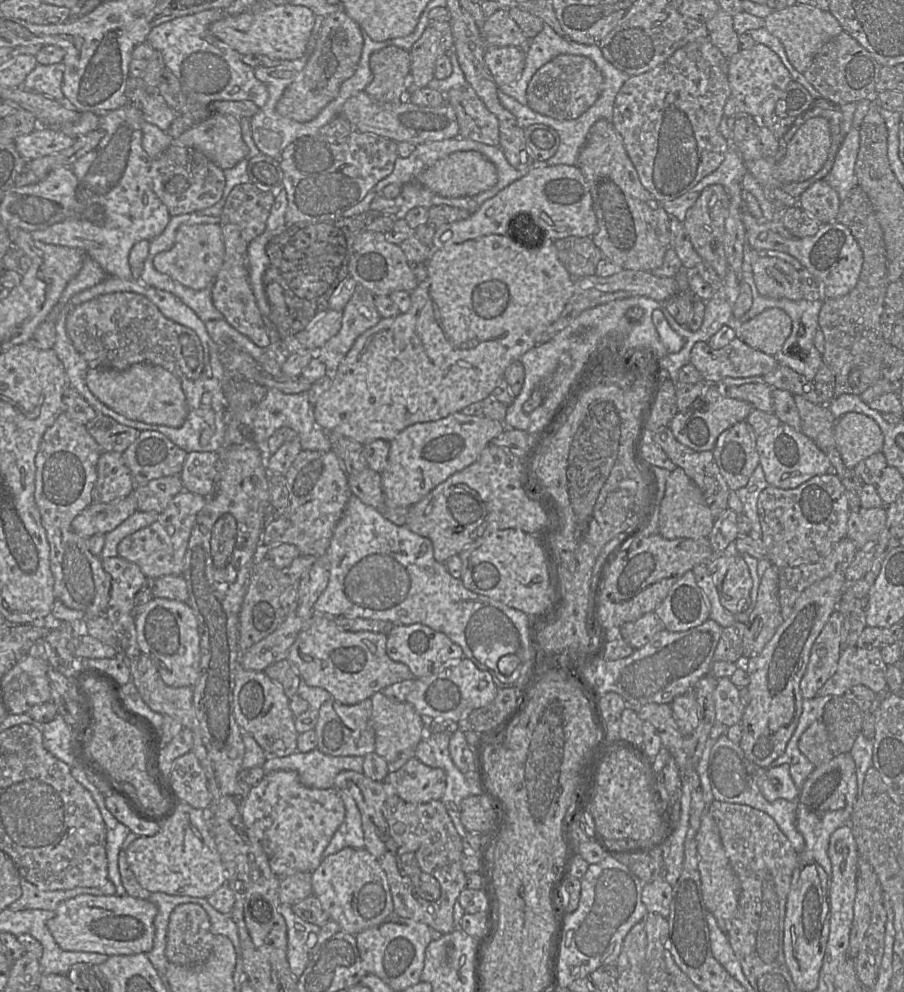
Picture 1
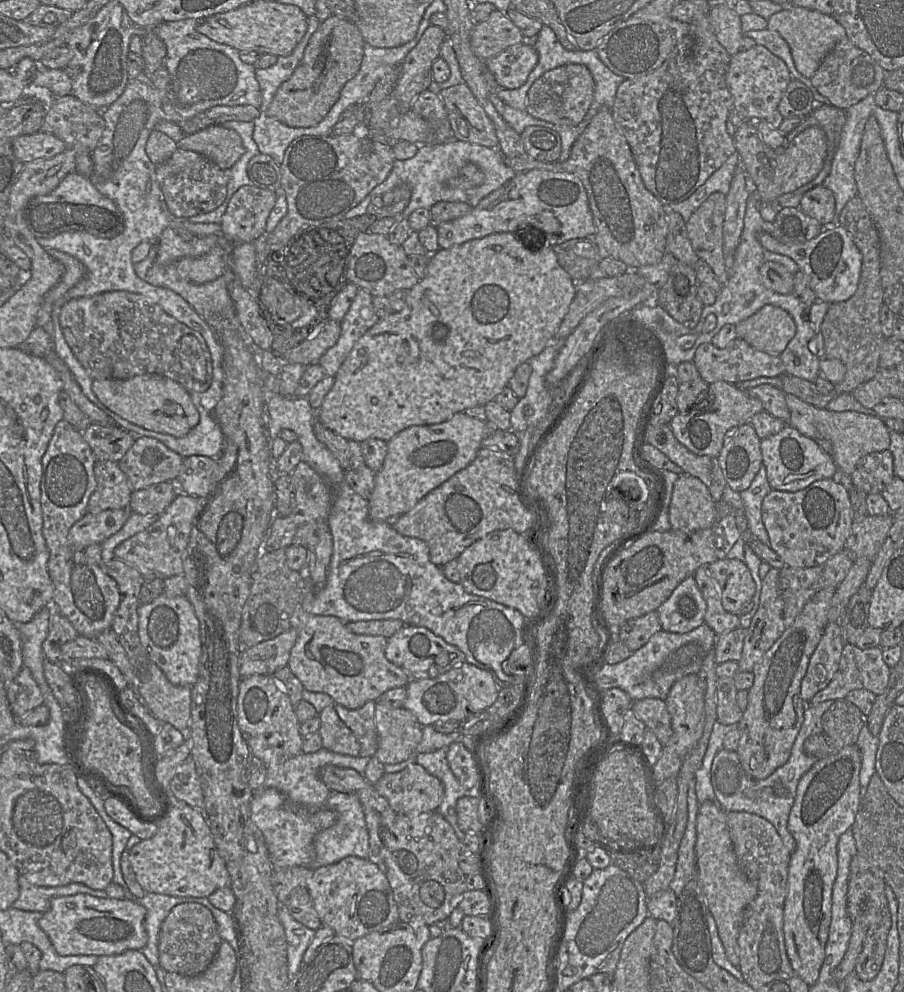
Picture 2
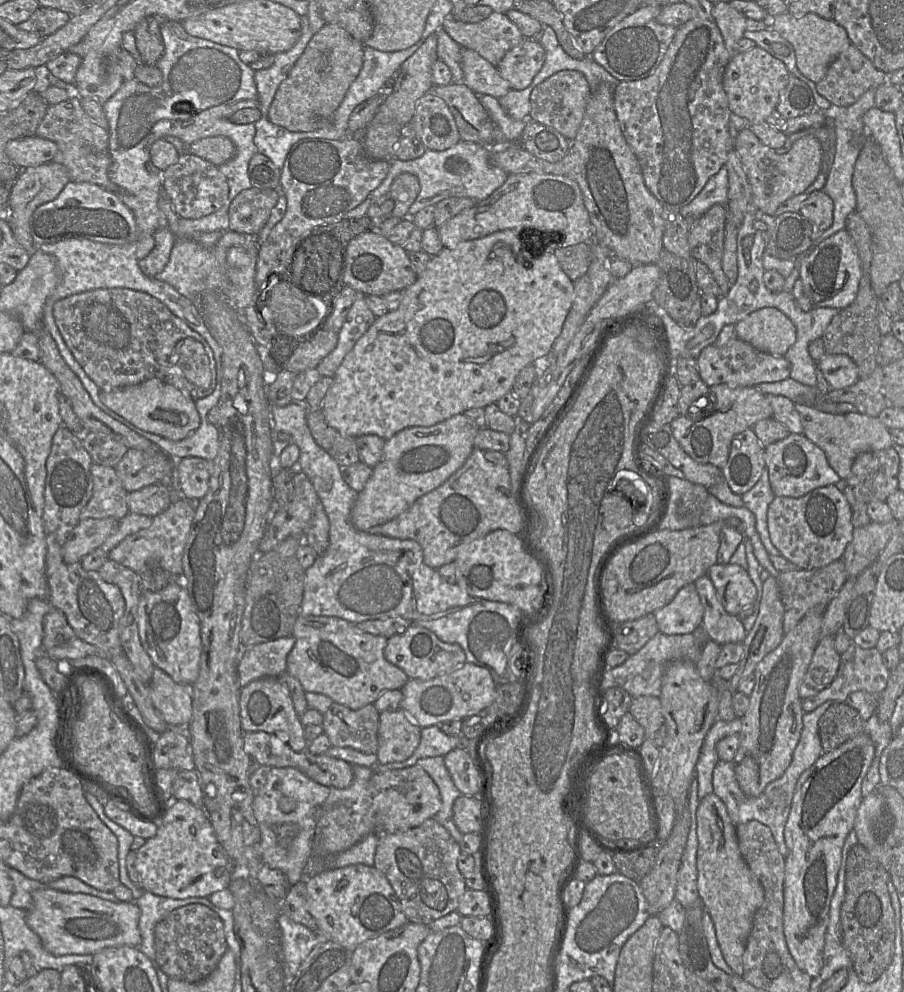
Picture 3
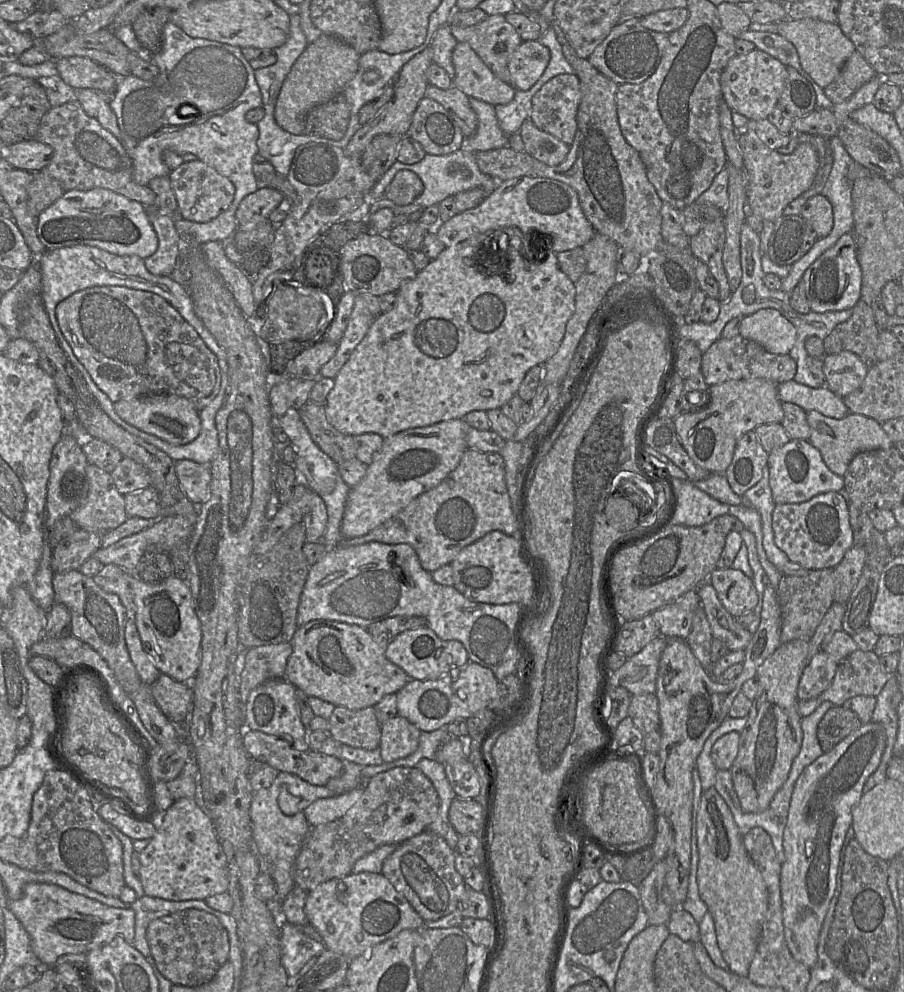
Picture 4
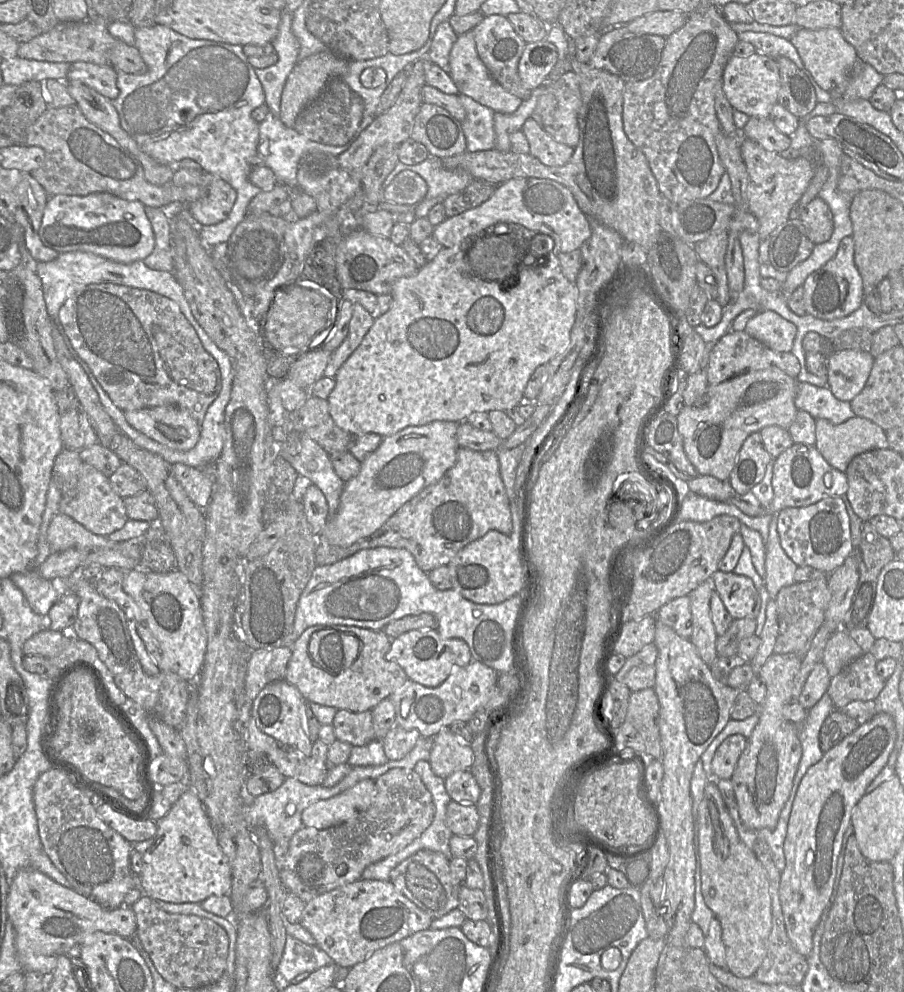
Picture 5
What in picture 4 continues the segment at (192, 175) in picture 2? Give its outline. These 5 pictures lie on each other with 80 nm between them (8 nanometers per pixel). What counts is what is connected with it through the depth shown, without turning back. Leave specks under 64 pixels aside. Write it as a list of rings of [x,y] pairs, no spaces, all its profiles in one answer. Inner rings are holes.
[[[200,160],[183,162],[168,177],[178,206],[177,217],[189,221],[204,223],[216,218],[230,207],[235,195],[233,183]]]

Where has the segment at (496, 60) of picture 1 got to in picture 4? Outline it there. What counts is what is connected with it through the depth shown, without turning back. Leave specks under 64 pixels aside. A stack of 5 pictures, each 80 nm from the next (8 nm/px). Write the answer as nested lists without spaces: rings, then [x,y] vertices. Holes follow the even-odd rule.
[[[539,40],[522,41],[508,62],[510,84],[527,91],[539,80],[550,61],[550,50]]]

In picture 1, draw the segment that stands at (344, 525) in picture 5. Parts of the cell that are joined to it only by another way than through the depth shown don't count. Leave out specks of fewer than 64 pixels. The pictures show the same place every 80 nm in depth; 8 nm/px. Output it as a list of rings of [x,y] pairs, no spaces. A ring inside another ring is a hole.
[[[461,412],[405,428],[390,442],[387,466],[381,473],[386,506],[409,508],[416,504],[450,476],[474,463],[492,439],[505,429],[503,422]]]

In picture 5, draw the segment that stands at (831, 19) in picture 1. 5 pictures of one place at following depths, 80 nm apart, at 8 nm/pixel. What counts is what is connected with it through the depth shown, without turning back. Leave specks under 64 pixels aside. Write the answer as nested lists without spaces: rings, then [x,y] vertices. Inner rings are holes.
[[[828,27],[818,30],[801,28],[790,42],[797,49],[805,67],[825,91],[830,91],[849,79],[850,72],[858,60],[856,49],[845,40],[838,28]]]

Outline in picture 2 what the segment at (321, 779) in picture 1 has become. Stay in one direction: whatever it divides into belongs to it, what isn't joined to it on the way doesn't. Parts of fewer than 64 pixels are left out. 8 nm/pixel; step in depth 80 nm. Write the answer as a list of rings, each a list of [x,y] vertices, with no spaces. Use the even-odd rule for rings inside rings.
[[[321,748],[314,753],[301,753],[279,764],[267,765],[266,778],[262,788],[274,788],[293,804],[305,807],[308,810],[319,810],[324,808],[331,791],[319,778],[319,770],[325,765],[335,765],[342,768],[352,768],[363,775],[369,760],[370,757],[339,754],[325,748]]]

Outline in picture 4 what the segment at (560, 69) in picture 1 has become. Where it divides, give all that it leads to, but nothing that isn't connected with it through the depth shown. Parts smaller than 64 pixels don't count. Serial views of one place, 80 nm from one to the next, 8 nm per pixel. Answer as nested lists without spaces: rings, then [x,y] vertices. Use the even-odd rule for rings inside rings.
[[[576,74],[557,75],[533,96],[530,119],[540,130],[571,146],[577,132],[581,98]]]

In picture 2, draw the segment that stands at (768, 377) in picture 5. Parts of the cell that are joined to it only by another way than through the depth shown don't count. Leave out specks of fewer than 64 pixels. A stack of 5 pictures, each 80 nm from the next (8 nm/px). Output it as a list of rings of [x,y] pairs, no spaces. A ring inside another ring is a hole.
[[[723,381],[709,384],[706,398],[688,414],[680,412],[669,425],[675,438],[696,455],[718,457],[726,437],[737,427],[750,423],[752,417],[764,411],[761,401],[745,390]]]

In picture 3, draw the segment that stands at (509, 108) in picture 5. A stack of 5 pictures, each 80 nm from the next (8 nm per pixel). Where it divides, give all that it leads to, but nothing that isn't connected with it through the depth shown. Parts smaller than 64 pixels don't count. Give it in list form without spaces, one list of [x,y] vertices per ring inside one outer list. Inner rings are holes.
[[[461,49],[461,67],[463,84],[477,96],[490,95],[499,99],[511,90],[509,82],[500,76],[497,68],[471,49]]]

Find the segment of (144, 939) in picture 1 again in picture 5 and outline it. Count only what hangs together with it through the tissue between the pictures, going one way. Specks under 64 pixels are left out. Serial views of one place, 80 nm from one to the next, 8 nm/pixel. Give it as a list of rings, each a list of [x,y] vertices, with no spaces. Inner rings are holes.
[[[30,868],[20,869],[10,882],[7,917],[16,931],[16,951],[22,972],[38,971],[51,975],[59,956],[66,955],[76,944],[96,932],[131,938],[136,934],[135,914],[131,907],[105,909],[72,888],[55,882],[47,875]]]

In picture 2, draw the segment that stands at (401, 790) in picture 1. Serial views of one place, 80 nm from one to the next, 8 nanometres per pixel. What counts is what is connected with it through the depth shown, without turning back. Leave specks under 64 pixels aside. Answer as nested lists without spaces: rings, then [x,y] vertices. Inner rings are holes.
[[[417,762],[408,765],[399,772],[384,773],[374,783],[374,787],[388,801],[394,811],[409,817],[415,817],[423,812],[438,810],[444,797],[442,782]]]

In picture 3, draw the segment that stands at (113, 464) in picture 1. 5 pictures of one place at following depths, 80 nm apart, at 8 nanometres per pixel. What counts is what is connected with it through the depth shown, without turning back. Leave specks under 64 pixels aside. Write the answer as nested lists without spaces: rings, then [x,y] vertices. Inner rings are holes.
[[[92,463],[92,495],[80,513],[80,520],[113,518],[122,520],[128,513],[128,492],[123,488],[115,468]]]

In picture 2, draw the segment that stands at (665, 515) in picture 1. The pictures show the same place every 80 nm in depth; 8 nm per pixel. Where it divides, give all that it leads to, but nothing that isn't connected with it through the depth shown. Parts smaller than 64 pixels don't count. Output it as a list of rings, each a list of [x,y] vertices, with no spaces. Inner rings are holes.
[[[683,472],[675,481],[669,522],[671,530],[683,532],[696,532],[716,524],[716,503],[698,478]]]

